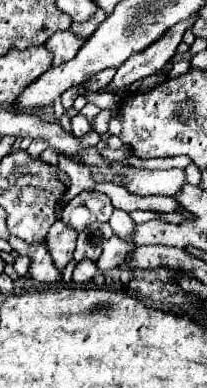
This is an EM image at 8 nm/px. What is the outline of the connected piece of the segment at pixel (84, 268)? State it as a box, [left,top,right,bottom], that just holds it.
[74,261,98,283]

